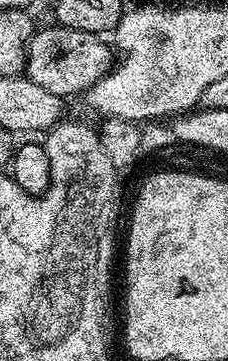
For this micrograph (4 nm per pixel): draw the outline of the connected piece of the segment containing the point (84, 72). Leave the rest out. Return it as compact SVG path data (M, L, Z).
M61 26L35 31L28 41L25 75L36 86L59 98L85 93L97 80L106 76L115 63L116 56L110 53L103 37L97 32L72 30Z

